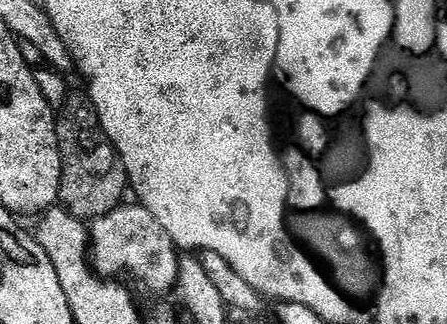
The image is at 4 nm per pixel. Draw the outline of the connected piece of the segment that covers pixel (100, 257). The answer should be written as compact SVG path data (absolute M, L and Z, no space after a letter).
M118 206L94 218L88 226L88 262L99 278L118 280L127 274L154 294L173 291L179 279L180 254L145 206Z

